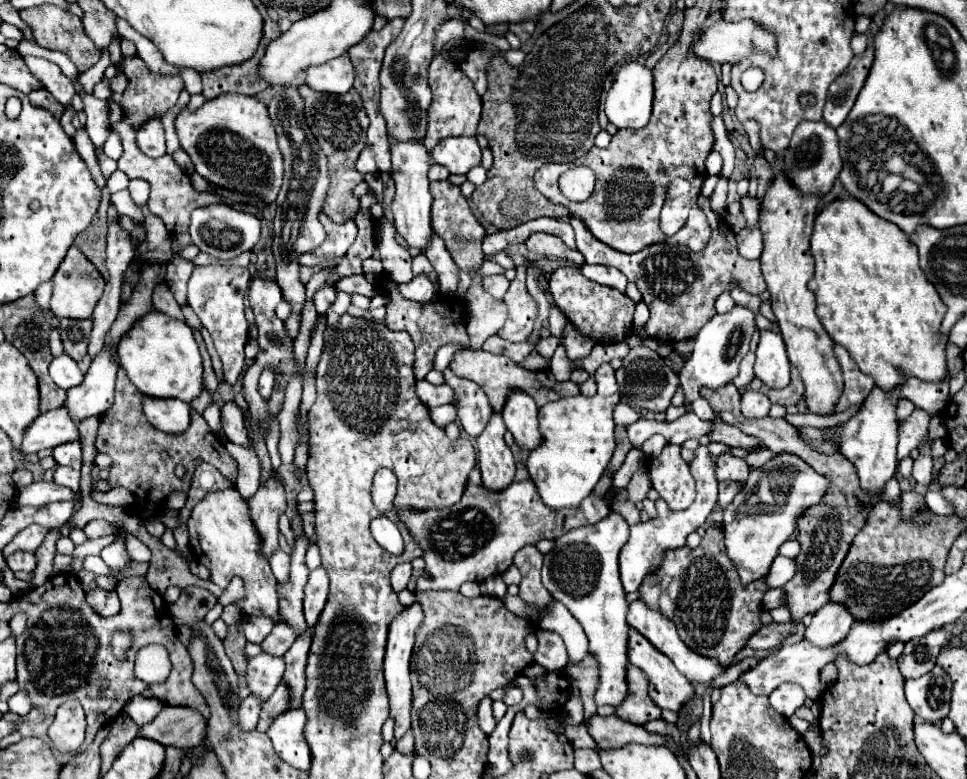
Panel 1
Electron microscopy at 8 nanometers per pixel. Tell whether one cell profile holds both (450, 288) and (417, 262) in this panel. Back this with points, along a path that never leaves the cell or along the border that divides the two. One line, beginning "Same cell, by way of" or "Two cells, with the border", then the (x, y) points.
Two cells, with the border (423, 253), (426, 255), (426, 258), (428, 258), (428, 260), (430, 261), (430, 264), (434, 267), (434, 270), (437, 272), (438, 280)

